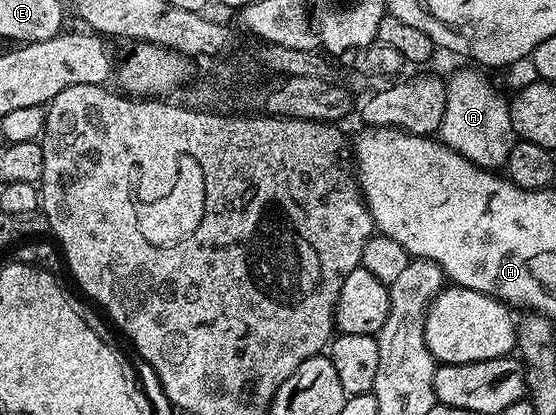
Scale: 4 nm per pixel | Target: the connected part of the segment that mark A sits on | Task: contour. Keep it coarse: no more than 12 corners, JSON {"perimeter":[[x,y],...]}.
{"perimeter":[[449,76],[437,136],[482,168],[506,165],[511,105],[482,76]]}

